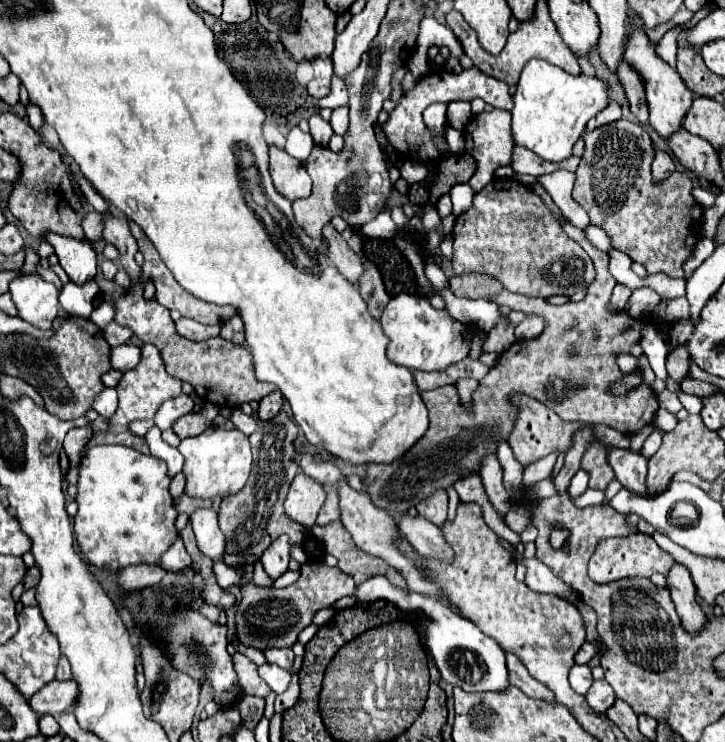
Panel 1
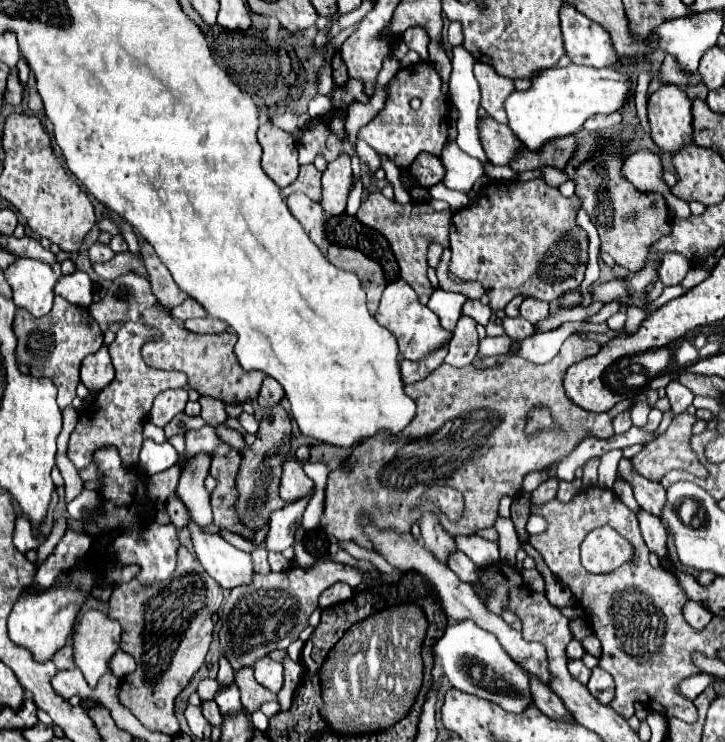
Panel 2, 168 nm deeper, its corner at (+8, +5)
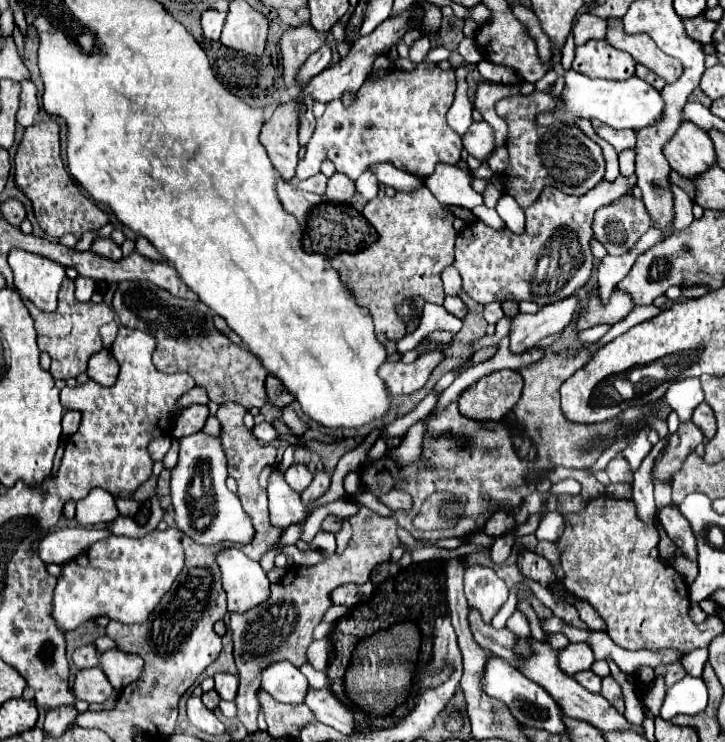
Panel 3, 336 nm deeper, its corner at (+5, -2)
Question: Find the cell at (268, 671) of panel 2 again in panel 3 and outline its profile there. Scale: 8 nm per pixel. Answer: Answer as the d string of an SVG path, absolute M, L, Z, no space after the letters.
M278 661L262 671L262 689L280 703L302 703L308 681L292 663Z

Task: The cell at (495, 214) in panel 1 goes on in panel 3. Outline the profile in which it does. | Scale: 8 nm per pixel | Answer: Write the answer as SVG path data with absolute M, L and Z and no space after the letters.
M618 175L614 181L602 179L594 189L580 197L566 195L554 187L544 187L538 199L524 211L524 233L512 233L508 227L492 229L484 221L468 223L456 237L454 267L462 277L462 289L480 305L492 301L534 301L538 305L550 305L570 297L588 283L594 269L590 251L594 211L630 193L634 187L636 175Z

